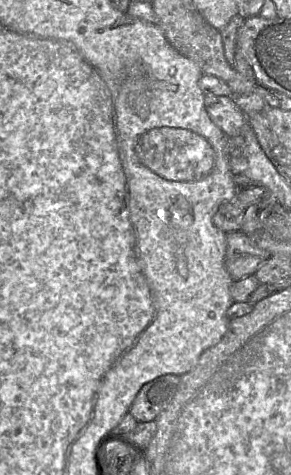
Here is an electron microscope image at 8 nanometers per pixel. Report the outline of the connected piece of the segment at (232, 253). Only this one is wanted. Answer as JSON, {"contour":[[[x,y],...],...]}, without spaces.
{"contour":[[[242,231],[226,233],[226,242],[225,268],[234,281],[254,275],[272,256]]]}

